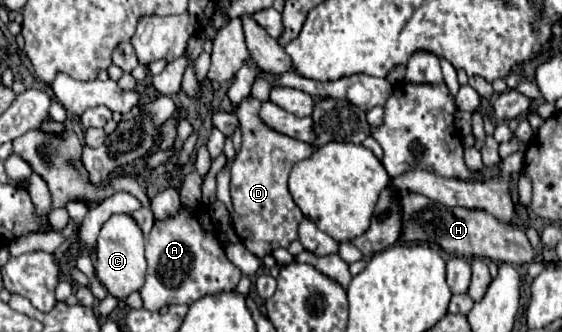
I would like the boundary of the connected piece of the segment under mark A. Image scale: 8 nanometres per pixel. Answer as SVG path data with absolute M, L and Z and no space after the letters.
M185 208L167 220L155 220L147 238L145 258L147 278L139 294L147 310L161 310L171 304L193 304L209 294L231 292L241 278L241 270L227 258L215 230L205 230L199 212L187 212Z

